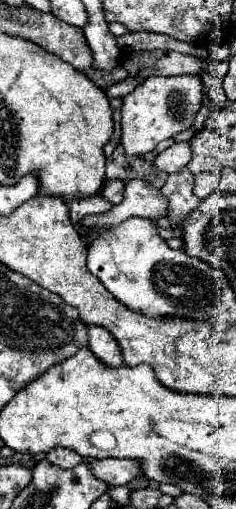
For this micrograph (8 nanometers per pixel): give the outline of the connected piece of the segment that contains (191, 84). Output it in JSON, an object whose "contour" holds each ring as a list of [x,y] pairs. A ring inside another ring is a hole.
{"contour":[[[149,76],[121,104],[121,146],[129,156],[151,152],[161,140],[189,130],[203,100],[203,82],[199,76]]]}

